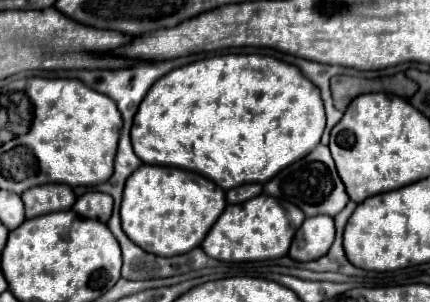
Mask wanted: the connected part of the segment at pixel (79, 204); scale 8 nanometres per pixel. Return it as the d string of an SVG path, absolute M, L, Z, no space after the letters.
M86 192L76 200L72 210L76 210L84 218L108 222L112 214L112 196L104 192Z

